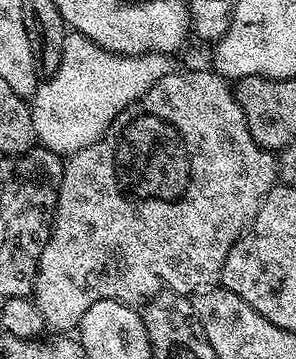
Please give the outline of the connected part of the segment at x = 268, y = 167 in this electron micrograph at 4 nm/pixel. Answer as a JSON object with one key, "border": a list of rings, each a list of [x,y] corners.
{"border":[[[196,69],[193,73],[176,73],[176,71],[169,72],[168,76],[163,77],[160,81],[155,83],[146,90],[143,95],[136,101],[128,105],[122,112],[119,113],[112,121],[111,129],[107,129],[98,140],[96,140],[90,147],[86,147],[82,151],[71,154],[67,158],[64,174],[60,180],[60,194],[58,195],[58,203],[56,204],[56,218],[52,221],[52,234],[46,243],[46,247],[40,256],[40,266],[36,268],[36,284],[34,286],[34,304],[36,310],[40,313],[40,318],[44,321],[45,326],[52,331],[72,331],[79,326],[82,315],[86,315],[86,311],[90,311],[90,307],[94,307],[94,303],[99,301],[122,301],[125,303],[139,303],[147,302],[149,299],[156,296],[157,293],[167,292],[179,293],[181,295],[192,295],[197,291],[203,290],[209,283],[215,282],[220,276],[220,269],[224,266],[226,255],[234,247],[236,240],[241,237],[245,229],[248,228],[252,217],[258,211],[258,207],[264,201],[264,197],[272,190],[272,186],[278,181],[278,161],[269,150],[260,148],[258,142],[250,135],[250,131],[246,127],[246,119],[242,115],[242,107],[238,107],[236,102],[236,94],[233,86],[229,84],[225,78],[221,77],[215,71],[203,73],[202,70]]]}

